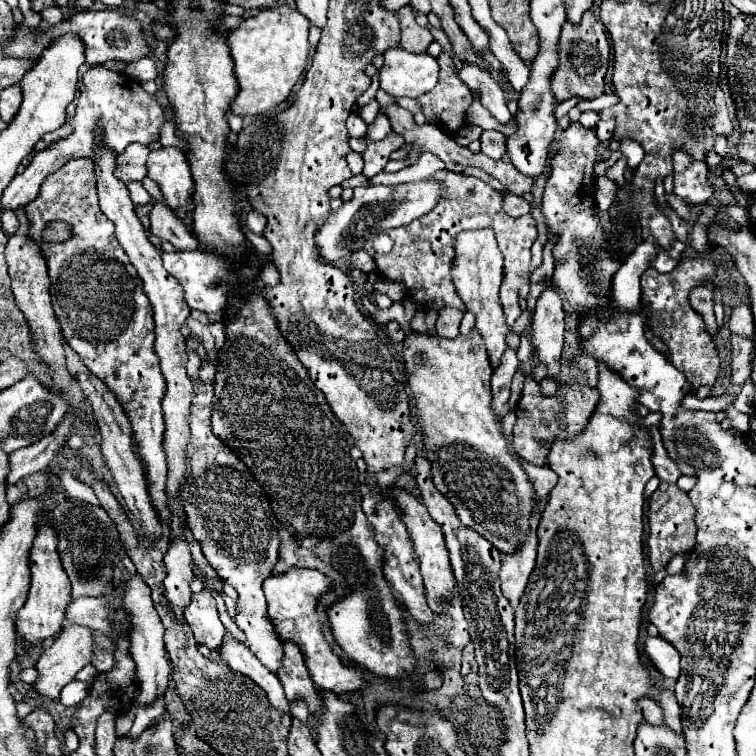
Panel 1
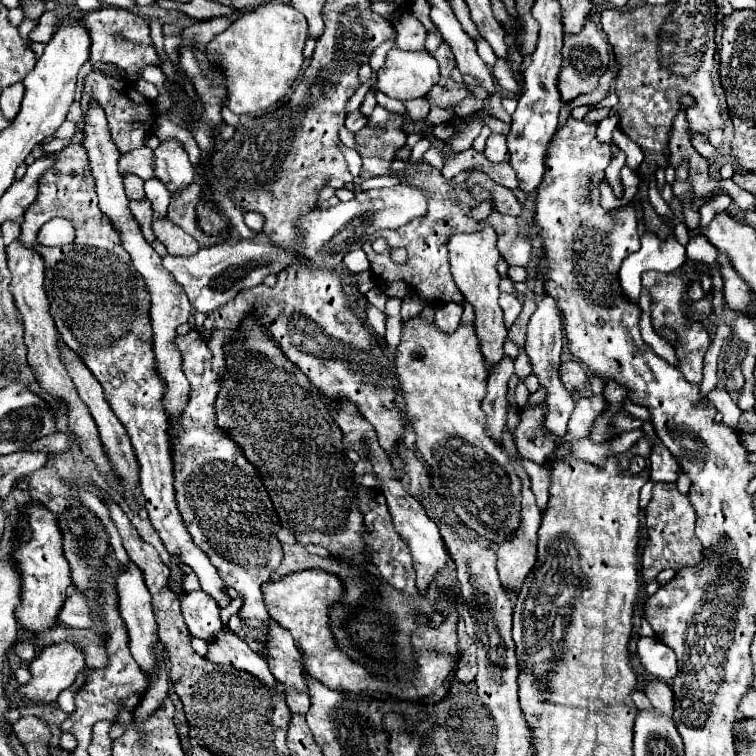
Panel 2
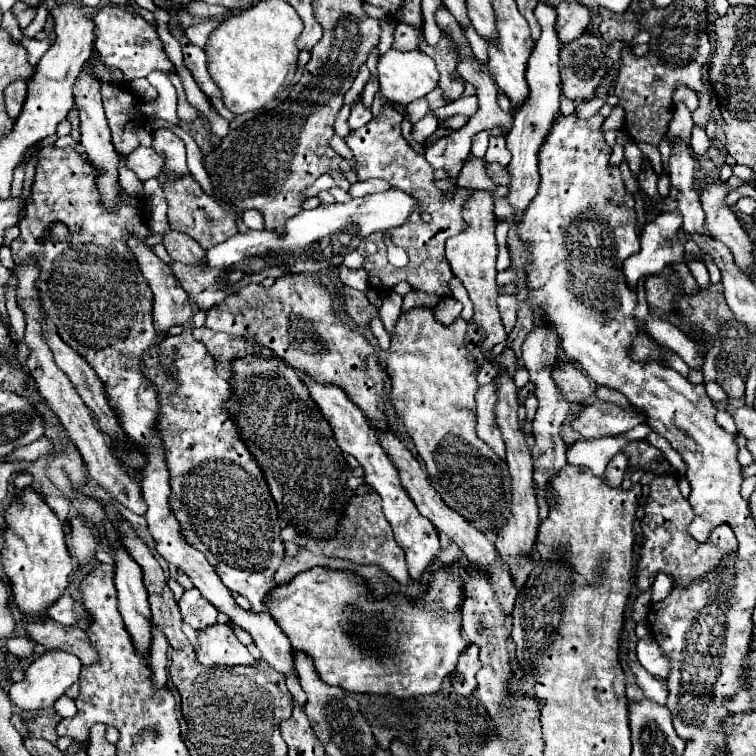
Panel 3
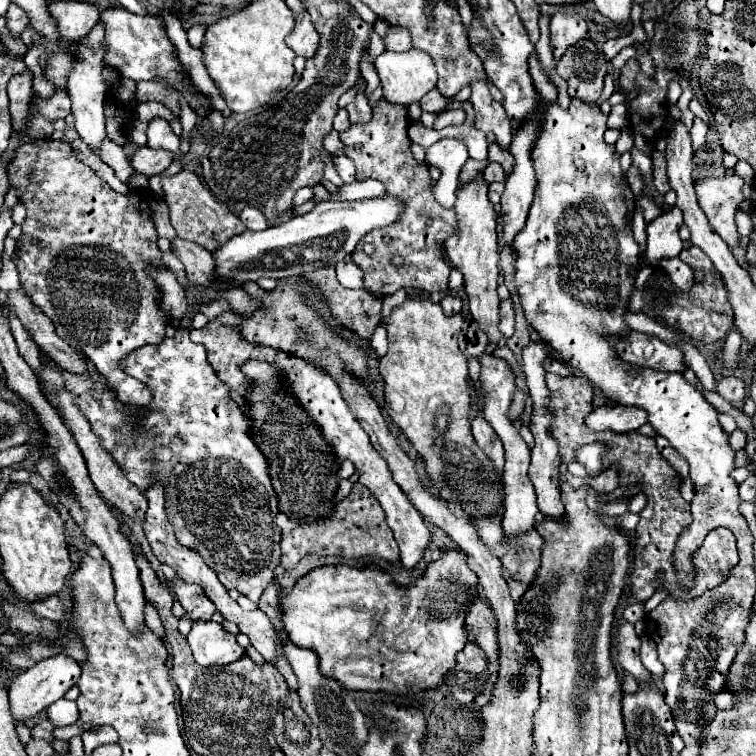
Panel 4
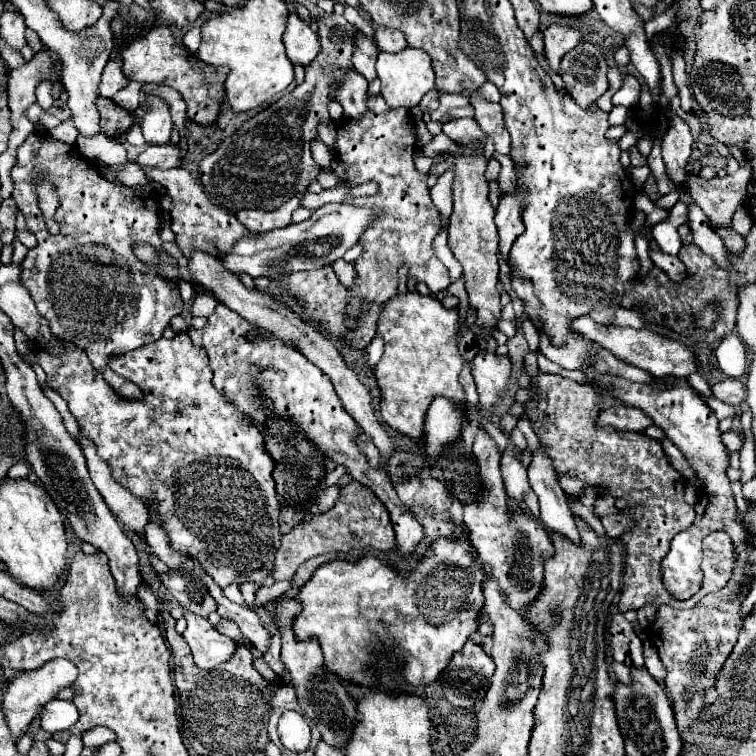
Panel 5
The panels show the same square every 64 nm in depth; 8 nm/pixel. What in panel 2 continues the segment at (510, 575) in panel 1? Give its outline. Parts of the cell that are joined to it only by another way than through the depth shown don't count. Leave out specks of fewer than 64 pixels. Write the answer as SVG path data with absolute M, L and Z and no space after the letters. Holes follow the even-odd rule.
M512 462L516 472L520 474L522 478L522 526L516 530L514 538L502 546L498 546L498 574L500 574L500 582L502 582L502 588L512 594L512 592L518 592L520 590L520 584L524 584L524 578L528 576L528 570L532 570L534 562L536 562L536 542L538 542L538 526L540 526L540 518L542 518L542 512L540 508L536 506L536 498L530 490L530 480L526 476L526 472L522 470L522 466L518 462Z

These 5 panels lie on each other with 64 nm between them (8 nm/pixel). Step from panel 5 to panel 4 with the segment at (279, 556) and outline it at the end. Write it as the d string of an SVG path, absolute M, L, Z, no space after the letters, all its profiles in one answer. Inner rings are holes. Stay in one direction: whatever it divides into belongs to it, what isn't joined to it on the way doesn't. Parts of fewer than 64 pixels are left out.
M354 484L350 496L346 496L330 518L318 520L308 526L296 526L290 536L282 538L282 560L280 566L284 570L292 570L300 558L306 554L318 556L338 556L344 560L368 560L368 558L382 558L388 564L400 568L400 550L384 520L384 510L380 508L378 498L362 484Z

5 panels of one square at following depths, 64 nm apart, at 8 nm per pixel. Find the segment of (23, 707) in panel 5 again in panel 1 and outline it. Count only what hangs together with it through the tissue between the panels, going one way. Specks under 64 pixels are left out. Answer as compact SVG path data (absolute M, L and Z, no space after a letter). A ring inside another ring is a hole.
M66 624L62 634L54 640L54 644L50 648L46 648L40 656L40 660L36 662L36 670L40 672L38 682L34 684L36 690L48 698L58 698L60 690L74 680L76 672L80 672L86 664L90 664L92 654L96 650L96 642L92 636L92 628L88 626L80 626L80 624Z

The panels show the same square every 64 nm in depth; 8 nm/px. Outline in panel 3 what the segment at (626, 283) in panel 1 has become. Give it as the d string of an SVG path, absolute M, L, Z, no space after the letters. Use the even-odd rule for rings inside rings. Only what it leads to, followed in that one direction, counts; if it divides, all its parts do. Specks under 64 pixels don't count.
M678 210L662 212L650 224L644 226L644 230L640 234L640 244L642 244L640 252L626 258L626 262L624 262L624 276L626 276L626 282L628 282L630 290L636 290L638 280L642 276L660 274L664 268L670 268L676 262L684 262L684 246L678 242L678 236L676 236L680 226L682 226L682 214Z

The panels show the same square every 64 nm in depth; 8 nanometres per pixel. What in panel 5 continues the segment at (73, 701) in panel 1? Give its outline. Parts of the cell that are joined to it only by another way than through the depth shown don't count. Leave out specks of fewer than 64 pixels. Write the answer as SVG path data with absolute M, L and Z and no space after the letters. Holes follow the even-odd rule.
M54 700L46 704L46 708L40 714L40 726L48 730L50 734L60 732L70 728L78 720L78 710L74 702L64 702L64 700Z

